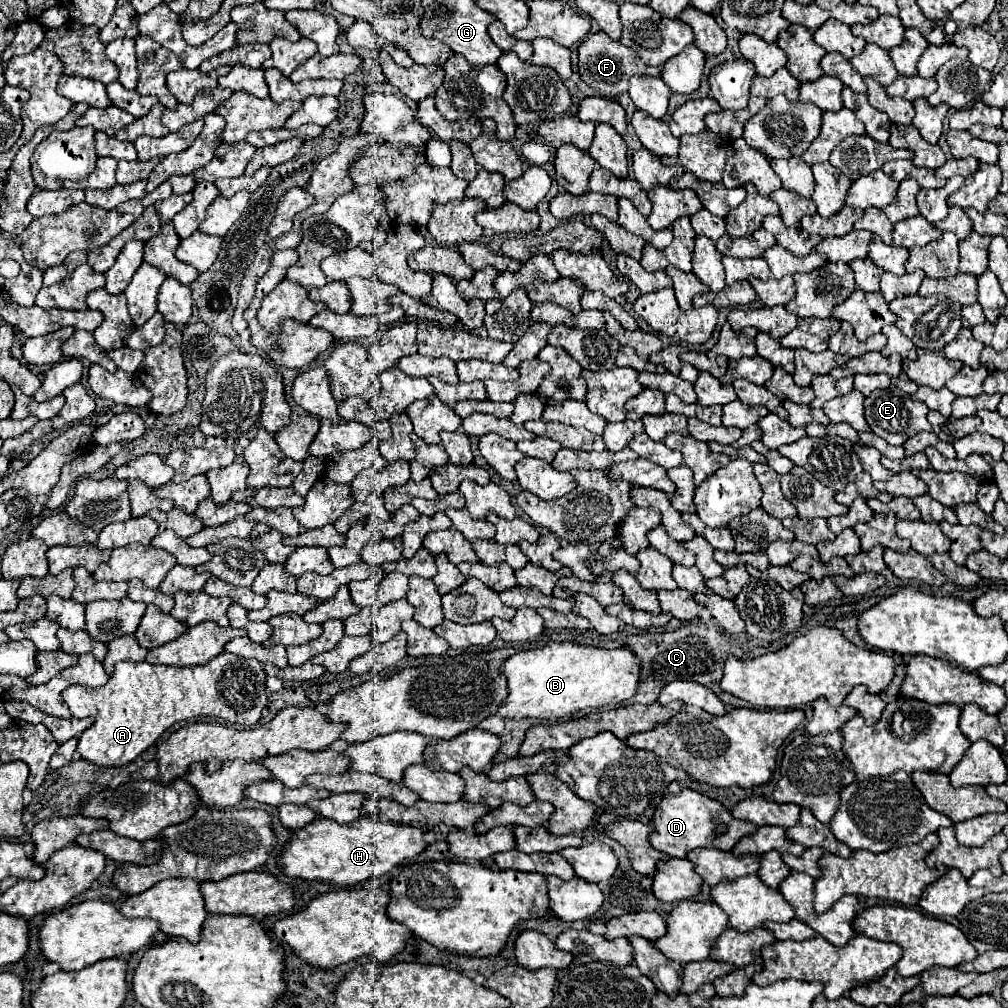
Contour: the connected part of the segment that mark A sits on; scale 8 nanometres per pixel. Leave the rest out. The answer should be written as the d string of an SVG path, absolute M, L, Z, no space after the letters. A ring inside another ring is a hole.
M223 651L209 663L195 667L123 661L115 665L113 675L103 687L67 687L63 691L63 701L69 705L75 719L95 719L95 723L81 733L77 753L93 765L113 767L129 765L149 745L153 745L165 729L179 721L221 717L229 723L239 723L245 727L255 725L261 719L261 711L267 707L267 689L265 671L257 659L241 659Z

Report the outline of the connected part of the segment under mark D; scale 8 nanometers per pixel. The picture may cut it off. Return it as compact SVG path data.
M683 789L679 795L665 797L653 815L653 825L655 829L649 839L651 845L657 851L663 851L671 857L681 857L681 859L691 849L697 849L697 847L715 847L715 849L731 851L741 837L757 831L757 825L735 819L731 811L725 809L717 799L709 799L693 789Z

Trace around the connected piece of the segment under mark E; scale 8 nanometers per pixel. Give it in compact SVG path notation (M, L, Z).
M897 387L889 389L877 389L865 399L865 419L871 427L871 431L879 437L883 437L889 445L903 445L909 437L921 433L921 431L931 431L931 425L927 421L927 411L929 407L921 401L911 399L905 391Z

